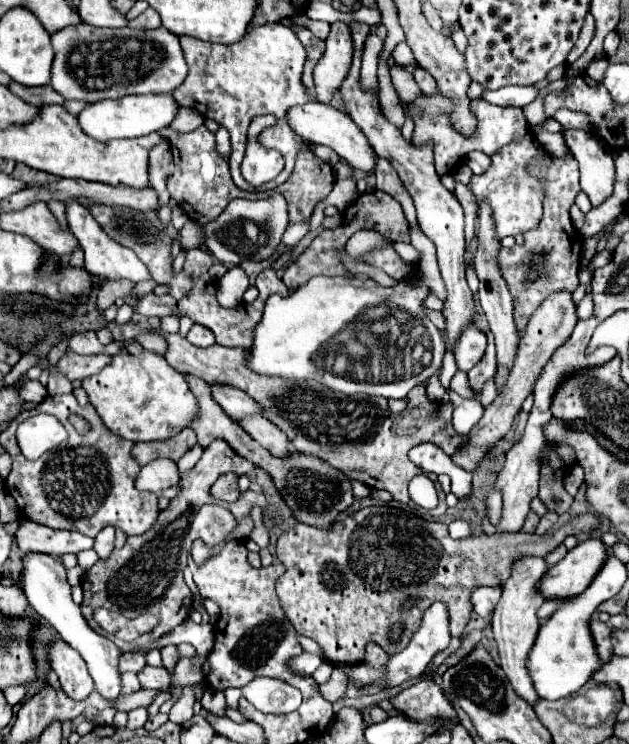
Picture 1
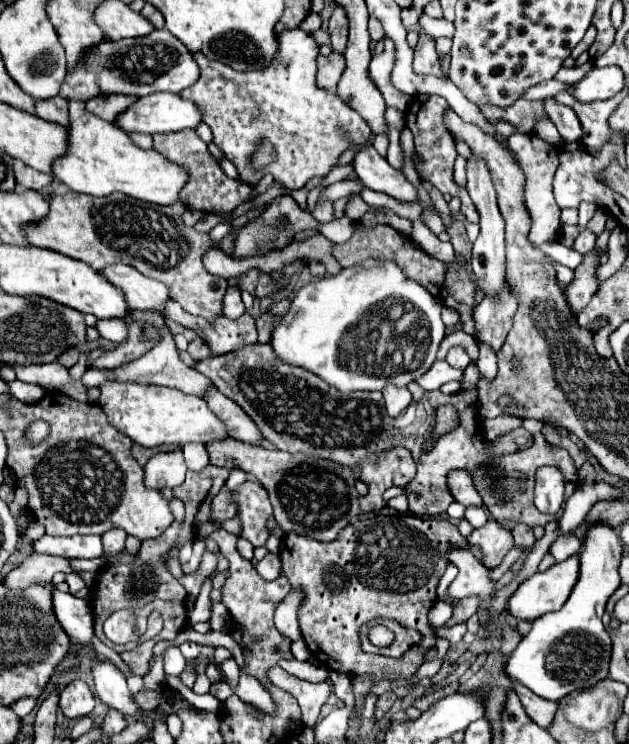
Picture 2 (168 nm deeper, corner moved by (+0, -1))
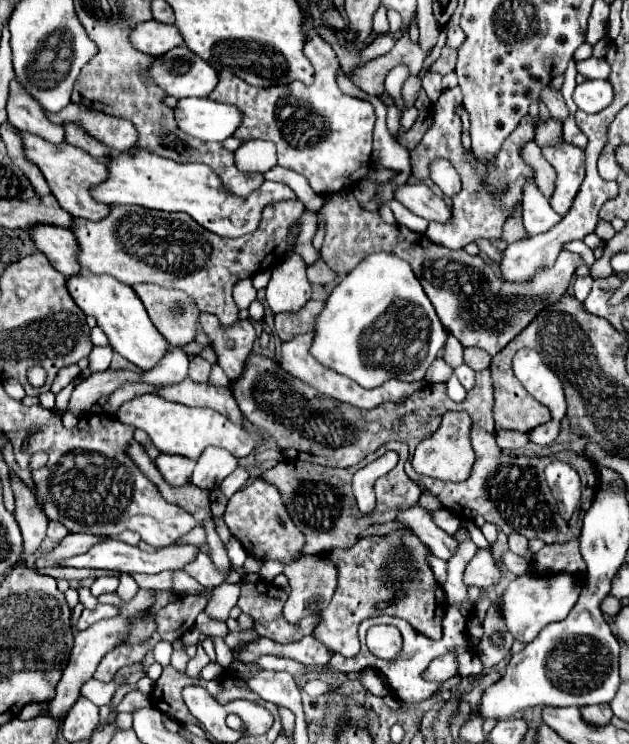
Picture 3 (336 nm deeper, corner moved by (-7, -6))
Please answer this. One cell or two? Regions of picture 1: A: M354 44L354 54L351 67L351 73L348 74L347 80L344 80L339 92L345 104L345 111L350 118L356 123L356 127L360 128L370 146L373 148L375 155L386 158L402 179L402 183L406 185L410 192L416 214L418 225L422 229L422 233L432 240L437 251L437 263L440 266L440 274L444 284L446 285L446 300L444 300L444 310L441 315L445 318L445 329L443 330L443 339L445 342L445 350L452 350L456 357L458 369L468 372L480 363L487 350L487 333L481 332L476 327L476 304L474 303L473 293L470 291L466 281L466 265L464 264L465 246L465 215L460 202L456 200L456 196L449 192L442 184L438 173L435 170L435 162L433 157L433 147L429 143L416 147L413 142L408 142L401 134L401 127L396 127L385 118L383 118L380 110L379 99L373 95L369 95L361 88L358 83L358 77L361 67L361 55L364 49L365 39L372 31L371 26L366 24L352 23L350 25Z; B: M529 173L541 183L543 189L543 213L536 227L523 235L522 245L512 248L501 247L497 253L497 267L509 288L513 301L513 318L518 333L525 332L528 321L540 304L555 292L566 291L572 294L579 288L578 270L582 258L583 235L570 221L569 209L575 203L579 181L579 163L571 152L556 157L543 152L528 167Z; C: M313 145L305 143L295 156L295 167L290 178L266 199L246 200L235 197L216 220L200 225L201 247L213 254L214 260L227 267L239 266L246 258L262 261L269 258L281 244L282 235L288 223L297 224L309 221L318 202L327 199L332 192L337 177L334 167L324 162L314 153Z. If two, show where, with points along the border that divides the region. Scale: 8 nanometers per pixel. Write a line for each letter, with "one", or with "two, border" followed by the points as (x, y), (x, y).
A: two, border (473, 325), (467, 326), (462, 331), (454, 352)
B: one
C: two, border (273, 191), (279, 191), (283, 195), (286, 201), (289, 222)

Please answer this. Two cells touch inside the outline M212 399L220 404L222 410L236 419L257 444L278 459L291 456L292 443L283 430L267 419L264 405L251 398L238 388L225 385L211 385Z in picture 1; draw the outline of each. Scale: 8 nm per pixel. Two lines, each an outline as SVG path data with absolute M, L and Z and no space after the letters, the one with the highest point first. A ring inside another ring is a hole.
M211 385L212 399L220 404L222 410L236 419L236 421L243 420L254 415L266 416L264 405L259 404L257 400L251 398L238 388L225 385Z
M250 416L239 420L239 423L242 425L242 429L256 440L257 444L266 448L268 453L278 459L287 459L291 456L291 440L266 416Z

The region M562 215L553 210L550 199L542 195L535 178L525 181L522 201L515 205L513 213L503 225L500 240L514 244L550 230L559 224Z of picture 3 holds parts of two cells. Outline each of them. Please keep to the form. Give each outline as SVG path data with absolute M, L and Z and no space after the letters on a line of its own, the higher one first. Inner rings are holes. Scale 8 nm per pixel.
M535 178L525 181L522 193L523 224L530 237L550 230L559 224L562 215L553 210L550 199L542 195Z
M519 201L518 205L515 205L513 213L503 225L500 240L507 244L514 244L526 238L530 238L530 235L523 224L523 204L522 201Z

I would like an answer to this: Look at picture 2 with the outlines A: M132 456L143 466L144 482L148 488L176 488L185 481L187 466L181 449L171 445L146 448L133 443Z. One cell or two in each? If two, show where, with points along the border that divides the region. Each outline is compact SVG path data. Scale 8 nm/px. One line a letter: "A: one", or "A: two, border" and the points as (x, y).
A: two, border (175, 449), (156, 452), (144, 466)

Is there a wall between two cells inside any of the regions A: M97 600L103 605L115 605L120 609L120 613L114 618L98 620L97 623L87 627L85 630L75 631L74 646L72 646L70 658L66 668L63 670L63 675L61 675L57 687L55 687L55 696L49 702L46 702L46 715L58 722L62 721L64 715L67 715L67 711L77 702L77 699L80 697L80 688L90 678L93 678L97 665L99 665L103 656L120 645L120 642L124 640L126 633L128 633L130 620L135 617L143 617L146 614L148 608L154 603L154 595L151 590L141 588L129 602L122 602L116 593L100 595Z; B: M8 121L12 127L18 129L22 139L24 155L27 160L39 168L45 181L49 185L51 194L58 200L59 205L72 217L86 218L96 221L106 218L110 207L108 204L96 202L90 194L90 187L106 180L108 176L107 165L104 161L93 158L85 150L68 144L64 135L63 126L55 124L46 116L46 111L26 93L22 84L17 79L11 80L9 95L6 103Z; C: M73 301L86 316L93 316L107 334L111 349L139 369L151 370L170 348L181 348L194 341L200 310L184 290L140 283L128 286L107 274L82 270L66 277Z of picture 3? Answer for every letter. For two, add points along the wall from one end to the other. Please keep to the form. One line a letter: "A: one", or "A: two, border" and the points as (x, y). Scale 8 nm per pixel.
A: one
B: two, border (18, 131), (24, 130), (36, 133), (55, 144), (65, 141)
C: two, border (132, 286), (152, 325), (171, 347)

